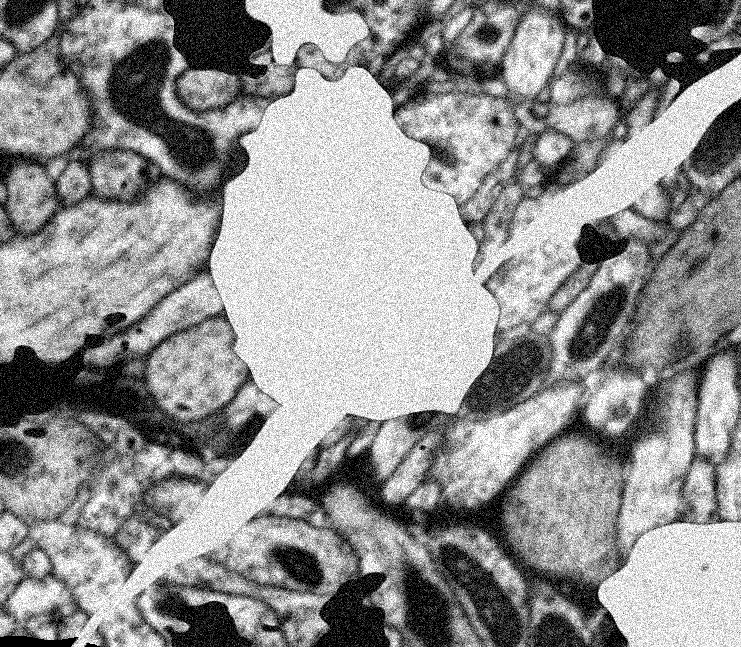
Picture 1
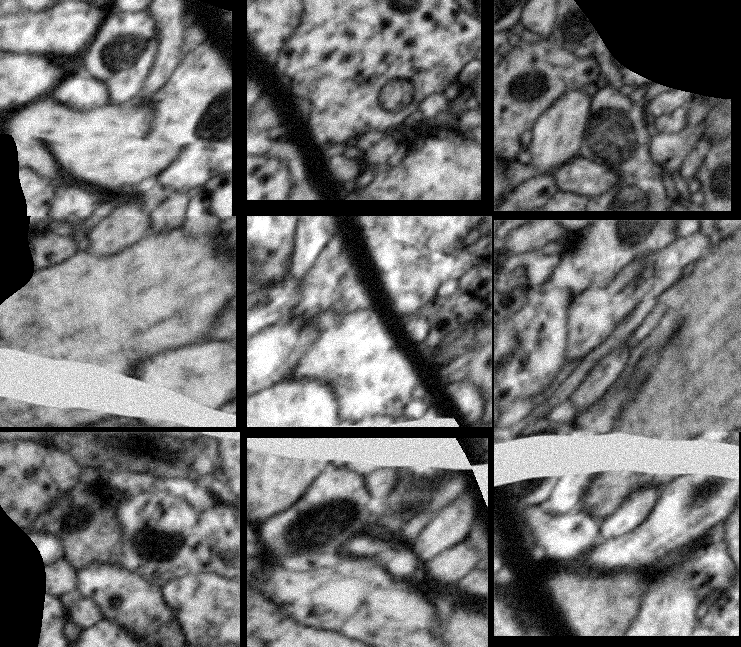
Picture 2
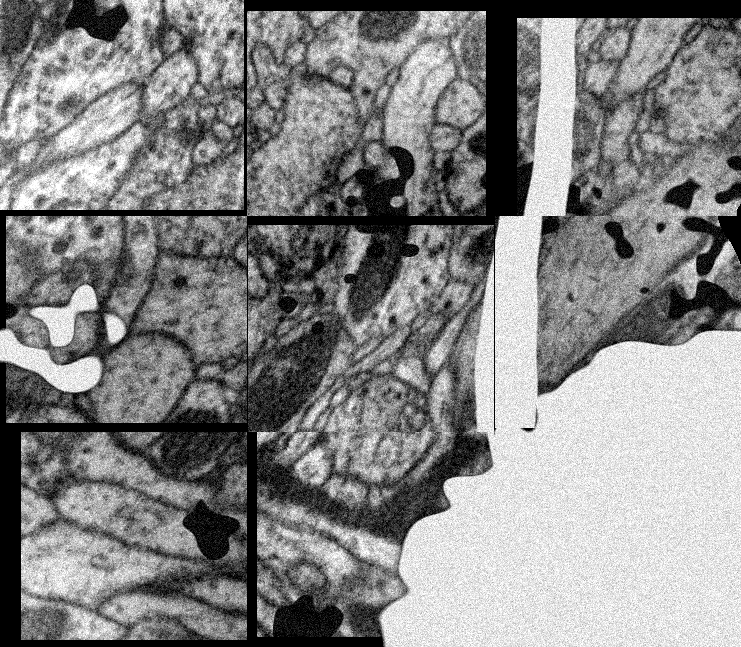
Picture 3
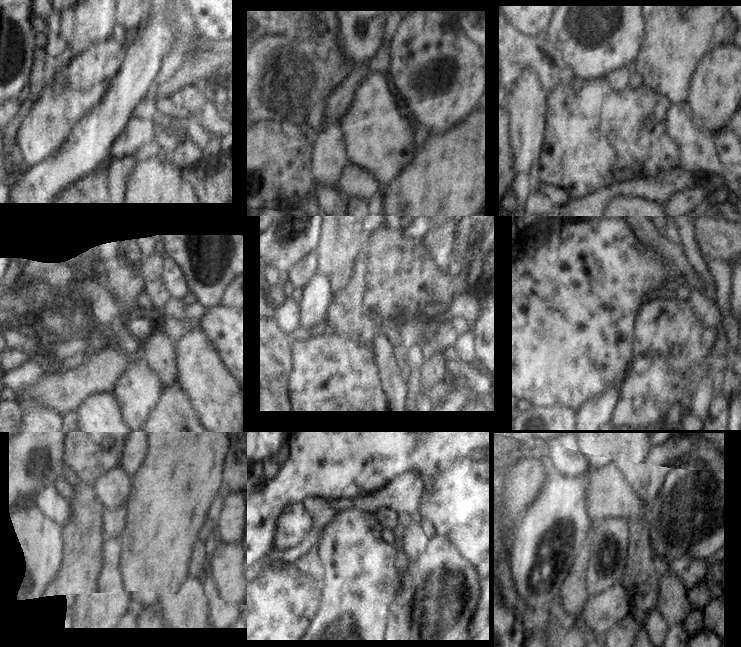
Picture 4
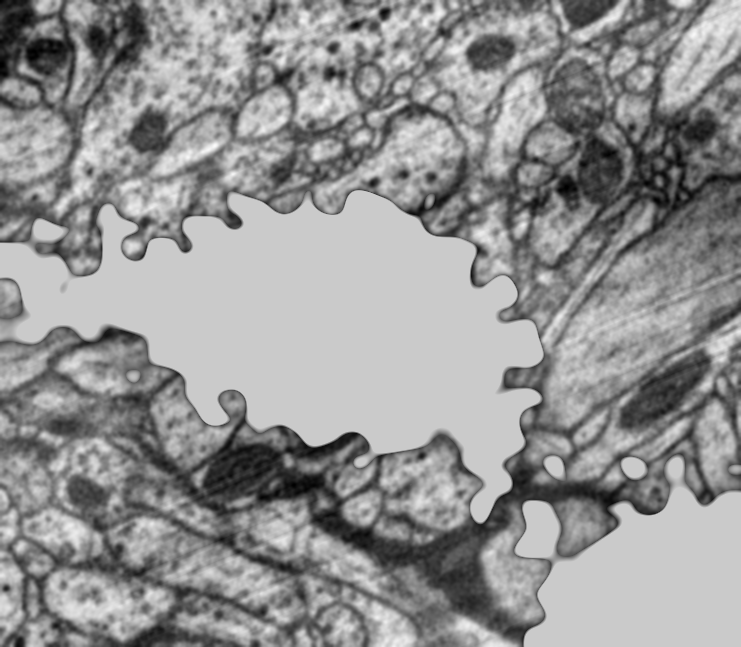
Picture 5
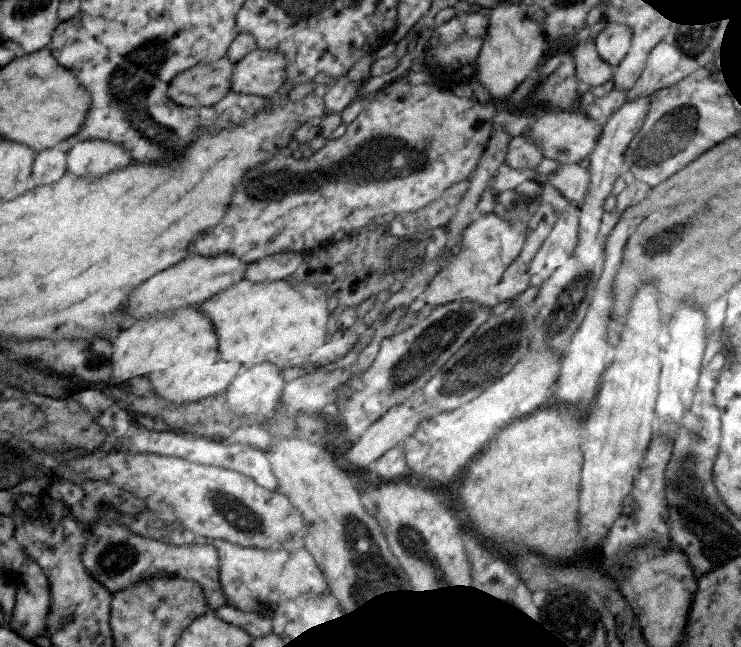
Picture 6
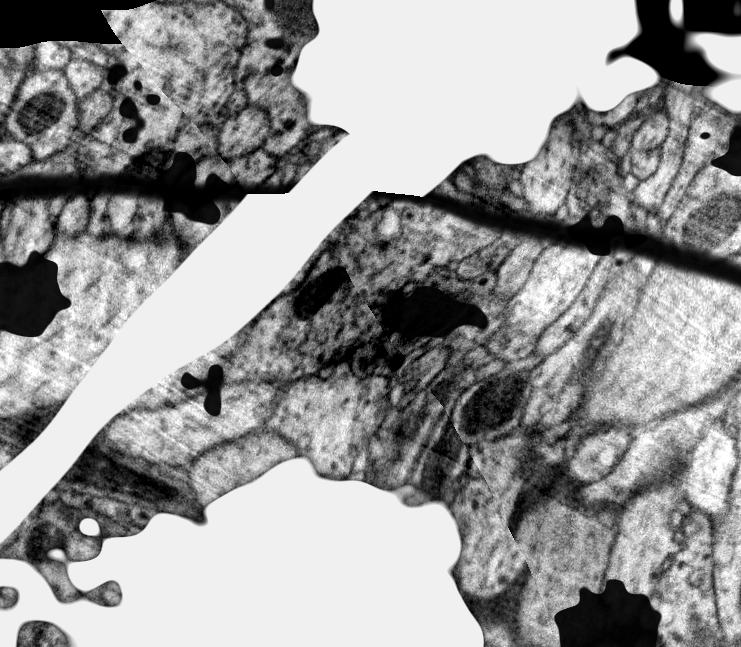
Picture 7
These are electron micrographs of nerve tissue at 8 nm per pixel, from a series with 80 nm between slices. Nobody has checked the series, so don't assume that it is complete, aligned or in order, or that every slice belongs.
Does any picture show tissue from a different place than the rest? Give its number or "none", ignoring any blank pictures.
4

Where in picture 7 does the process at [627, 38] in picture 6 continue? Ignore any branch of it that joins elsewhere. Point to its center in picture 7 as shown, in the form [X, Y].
[653, 134]

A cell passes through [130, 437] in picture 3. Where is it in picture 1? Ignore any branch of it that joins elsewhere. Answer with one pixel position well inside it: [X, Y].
[195, 372]

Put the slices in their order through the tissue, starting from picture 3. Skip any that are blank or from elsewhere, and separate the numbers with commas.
3, 5, 2, 7, 1, 6

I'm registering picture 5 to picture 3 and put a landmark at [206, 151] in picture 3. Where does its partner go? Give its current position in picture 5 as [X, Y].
[285, 191]

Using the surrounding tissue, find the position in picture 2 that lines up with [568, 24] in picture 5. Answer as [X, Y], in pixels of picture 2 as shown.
[607, 70]

